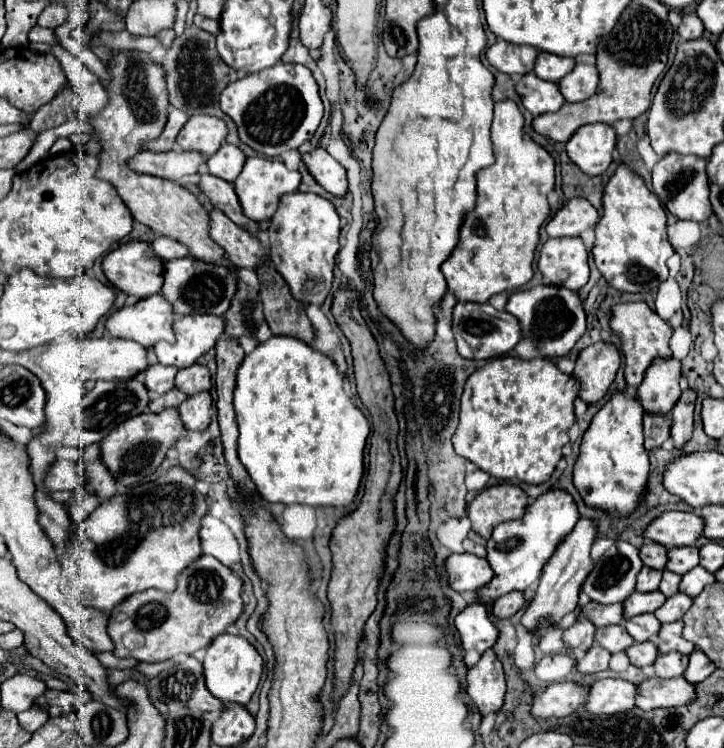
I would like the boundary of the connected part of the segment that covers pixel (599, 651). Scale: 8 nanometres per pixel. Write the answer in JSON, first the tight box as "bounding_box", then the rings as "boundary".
{"bounding_box":[577,644,611,674],"boundary":[[[593,644],[587,650],[587,654],[581,660],[577,660],[577,670],[583,674],[595,674],[601,670],[607,670],[609,658],[611,658],[611,654],[605,648],[601,648],[599,644]]]}

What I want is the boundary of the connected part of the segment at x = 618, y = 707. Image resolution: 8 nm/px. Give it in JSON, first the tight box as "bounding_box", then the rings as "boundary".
{"bounding_box":[585,678,637,714],"boundary":[[[605,678],[597,680],[589,688],[585,710],[591,714],[617,714],[635,706],[637,686],[627,680]]]}

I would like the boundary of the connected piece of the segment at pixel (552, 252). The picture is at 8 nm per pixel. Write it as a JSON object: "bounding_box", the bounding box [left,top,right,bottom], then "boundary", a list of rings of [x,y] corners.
{"bounding_box":[539,238,589,290],"boundary":[[[549,238],[539,252],[539,270],[545,282],[579,290],[589,280],[589,254],[581,238]]]}

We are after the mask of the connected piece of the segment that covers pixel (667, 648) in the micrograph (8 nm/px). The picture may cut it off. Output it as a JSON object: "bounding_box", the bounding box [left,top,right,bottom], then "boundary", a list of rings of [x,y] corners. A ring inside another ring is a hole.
{"bounding_box":[657,622,695,656],"boundary":[[[671,622],[671,624],[663,624],[661,630],[659,630],[659,644],[657,644],[657,650],[661,654],[667,654],[667,652],[681,652],[685,656],[689,656],[695,646],[691,642],[687,642],[683,636],[681,636],[681,630],[683,630],[683,622]]]}

